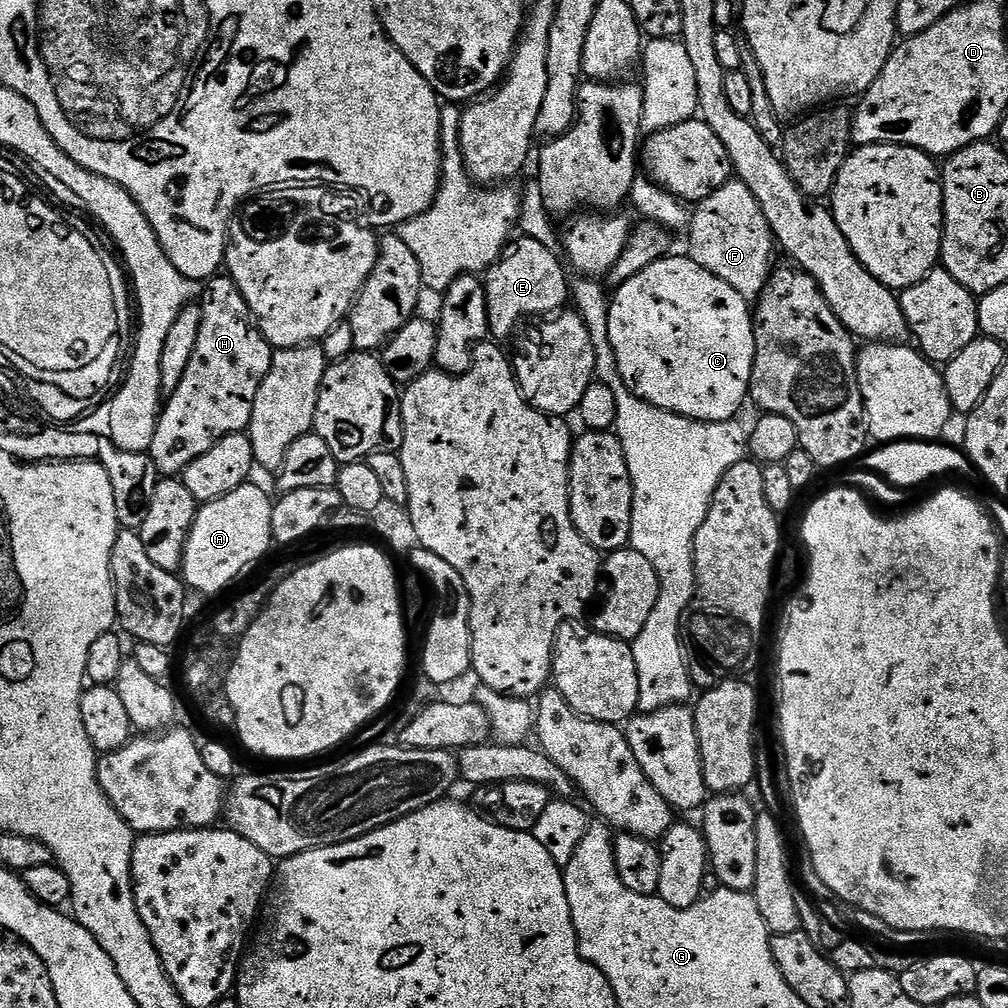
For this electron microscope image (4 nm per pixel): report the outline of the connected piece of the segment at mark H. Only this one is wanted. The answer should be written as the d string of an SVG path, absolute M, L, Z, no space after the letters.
M217 274L203 285L198 296L202 322L190 366L176 389L163 401L154 438L147 453L164 478L179 477L210 446L239 432L247 433L254 398L270 370L273 347L254 326L242 290L227 274Z

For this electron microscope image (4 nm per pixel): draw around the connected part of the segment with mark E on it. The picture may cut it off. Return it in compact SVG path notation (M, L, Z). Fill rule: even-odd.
M532 236L515 240L507 245L498 263L487 269L484 280L488 303L488 331L500 342L504 342L516 327L521 327L520 319L523 316L539 317L541 314L559 313L570 300L570 276L564 273L565 265L561 257L556 257L542 241L535 240Z

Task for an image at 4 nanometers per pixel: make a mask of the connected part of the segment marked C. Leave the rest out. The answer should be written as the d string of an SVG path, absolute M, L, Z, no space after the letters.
M681 254L681 256L666 255L658 262L646 266L646 270L634 274L634 278L630 278L625 284L619 285L610 296L608 329L610 330L610 346L614 346L614 358L618 362L618 374L624 385L639 400L644 400L648 404L653 404L656 408L685 416L691 420L726 422L727 420L735 420L741 415L739 413L740 407L743 406L744 400L746 404L750 396L748 387L750 386L752 367L754 366L754 350L756 349L754 312L749 301L742 294L738 294L738 290L734 290L734 286L722 282L722 278L718 278L714 274L710 274L710 270L698 266L698 262L694 262L691 256L687 254Z

